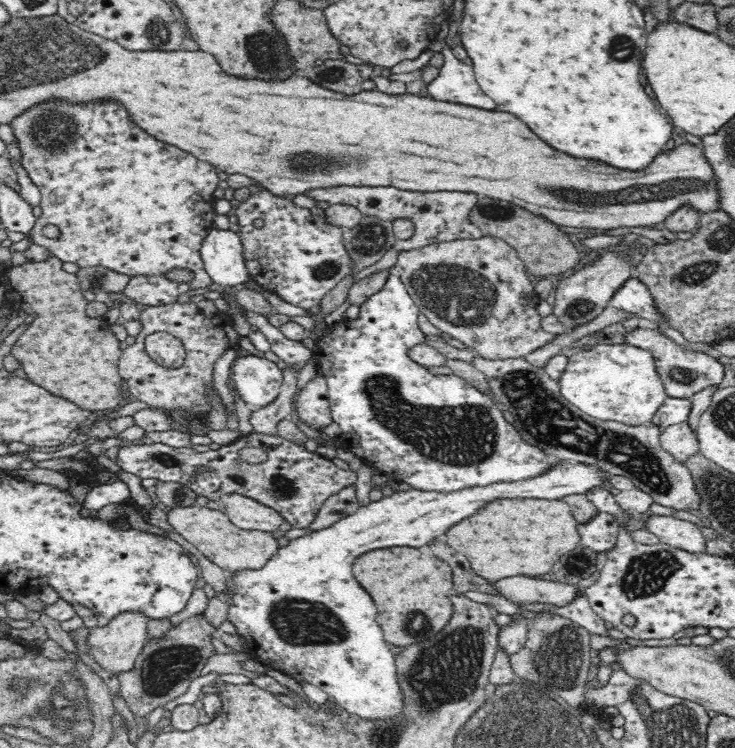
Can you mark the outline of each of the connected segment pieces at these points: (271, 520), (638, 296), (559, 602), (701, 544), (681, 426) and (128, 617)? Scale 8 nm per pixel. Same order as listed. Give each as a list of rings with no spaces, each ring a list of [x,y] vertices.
[[[240,494],[223,495],[217,504],[218,509],[226,514],[238,529],[272,533],[279,530],[282,522],[285,522],[283,517],[270,507]]]
[[[636,276],[625,280],[624,284],[612,294],[609,304],[626,312],[633,312],[639,318],[646,318],[656,326],[666,328],[666,321],[658,313],[649,288]]]
[[[510,577],[499,580],[493,585],[500,594],[504,594],[506,599],[514,603],[539,602],[564,607],[574,601],[578,594],[575,585],[539,577]]]
[[[652,514],[644,519],[644,525],[644,530],[656,536],[662,544],[688,552],[706,553],[707,541],[692,522]]]
[[[678,423],[661,429],[662,448],[684,463],[688,456],[699,453],[699,438],[689,423]]]
[[[127,611],[110,619],[104,626],[94,627],[90,630],[88,639],[90,655],[104,670],[115,675],[116,672],[128,672],[132,668],[138,652],[144,648],[144,644],[149,638],[147,629],[149,620],[143,613]]]

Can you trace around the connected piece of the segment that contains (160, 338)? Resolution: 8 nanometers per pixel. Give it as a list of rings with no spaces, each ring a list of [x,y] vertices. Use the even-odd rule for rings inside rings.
[[[154,332],[145,338],[145,349],[154,362],[166,368],[180,368],[186,356],[179,338],[168,332]]]

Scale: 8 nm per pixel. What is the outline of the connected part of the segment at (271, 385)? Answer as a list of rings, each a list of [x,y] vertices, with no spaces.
[[[236,356],[229,366],[229,390],[234,390],[253,411],[276,400],[282,383],[282,371],[265,357]]]

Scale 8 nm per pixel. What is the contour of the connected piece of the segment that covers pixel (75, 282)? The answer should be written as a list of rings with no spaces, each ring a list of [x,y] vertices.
[[[57,258],[46,262],[28,261],[22,264],[14,274],[16,280],[10,280],[11,295],[4,296],[2,305],[23,311],[32,316],[32,322],[12,345],[10,355],[21,365],[28,379],[43,386],[53,395],[60,396],[80,409],[105,413],[116,409],[120,402],[120,386],[123,378],[119,373],[121,349],[119,340],[104,318],[90,317],[86,314],[87,300],[82,293],[82,285],[77,275],[62,270],[63,263]]]

